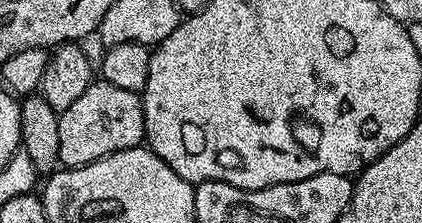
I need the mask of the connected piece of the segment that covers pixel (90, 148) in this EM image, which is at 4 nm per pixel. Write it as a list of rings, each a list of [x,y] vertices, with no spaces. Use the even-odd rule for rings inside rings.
[[[98,79],[72,103],[63,113],[58,114],[60,131],[59,159],[63,166],[79,169],[116,151],[136,149],[143,144],[146,136],[142,98],[132,91],[112,87],[112,83]]]

